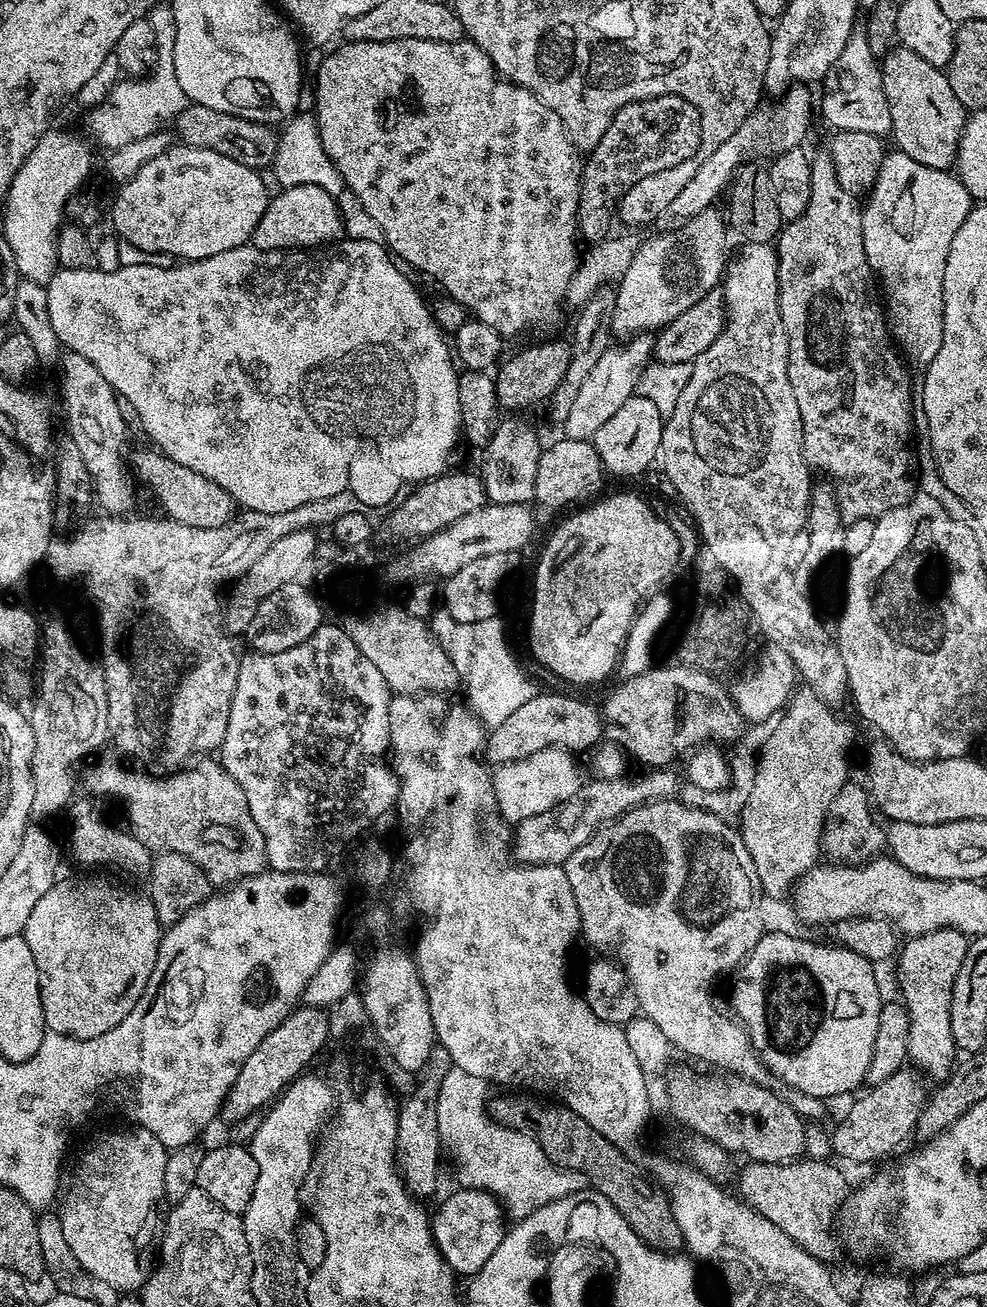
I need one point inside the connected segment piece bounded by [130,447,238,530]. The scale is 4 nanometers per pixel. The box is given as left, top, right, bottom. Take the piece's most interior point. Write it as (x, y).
(188, 497)

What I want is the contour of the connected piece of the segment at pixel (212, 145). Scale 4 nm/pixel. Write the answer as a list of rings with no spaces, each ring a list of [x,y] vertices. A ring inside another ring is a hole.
[[[191,102],[176,115],[174,136],[180,144],[214,150],[214,154],[226,154],[226,158],[234,158],[234,162],[242,162],[242,166],[257,170],[273,167],[278,139],[277,133],[269,125],[226,114],[222,110],[210,110],[210,106]]]

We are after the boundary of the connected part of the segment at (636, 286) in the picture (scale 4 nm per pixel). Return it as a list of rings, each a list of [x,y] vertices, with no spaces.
[[[715,207],[707,208],[637,247],[626,274],[616,286],[611,331],[615,337],[624,340],[657,331],[721,283],[726,267],[724,247],[728,244],[729,233],[725,217],[716,211]]]

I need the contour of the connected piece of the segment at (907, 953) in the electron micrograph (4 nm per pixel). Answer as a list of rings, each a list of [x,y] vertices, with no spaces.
[[[939,928],[930,934],[913,936],[907,943],[908,945],[904,944],[899,949],[900,965],[896,968],[896,976],[900,979],[900,992],[904,995],[904,1009],[908,1011],[908,1060],[911,1067],[929,1081],[932,1079],[936,1080],[935,1082],[943,1082],[948,1079],[958,1060],[958,1049],[954,1042],[954,1034],[950,1030],[950,998],[954,978],[958,978],[958,970],[962,970],[962,962],[966,958],[970,940],[956,928]]]

